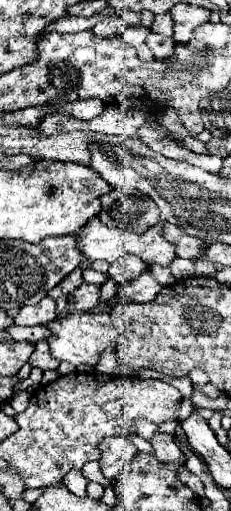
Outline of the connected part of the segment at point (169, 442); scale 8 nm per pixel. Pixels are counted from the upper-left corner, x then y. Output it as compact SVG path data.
M156 432L150 440L152 448L154 448L154 454L160 462L180 462L184 464L184 454L180 452L174 436L170 434L162 434L162 432Z

